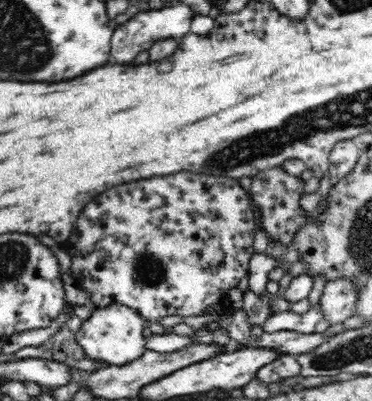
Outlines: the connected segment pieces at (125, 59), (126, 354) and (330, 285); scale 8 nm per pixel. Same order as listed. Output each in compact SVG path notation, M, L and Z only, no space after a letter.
M179 1L158 10L143 7L133 17L114 29L111 40L112 60L116 64L128 64L134 60L136 54L152 48L152 44L156 44L156 40L182 38L184 34L190 32L190 22L192 22L194 14L190 7Z
M113 304L106 308L97 307L90 313L78 332L74 334L75 344L83 348L85 356L101 365L116 366L137 360L147 349L142 331L146 320L136 311L121 304Z
M350 279L327 282L318 301L318 307L322 311L322 319L328 321L330 325L335 325L355 314L356 292L354 283Z

